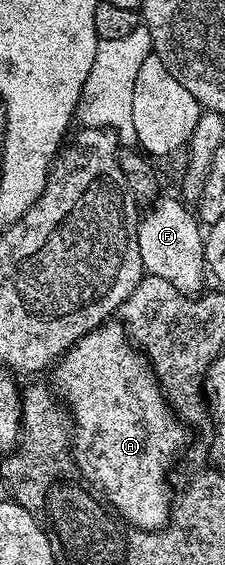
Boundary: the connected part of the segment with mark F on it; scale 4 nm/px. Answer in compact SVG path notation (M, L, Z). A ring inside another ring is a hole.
M160 196L148 208L147 214L139 217L139 230L137 231L137 247L141 251L141 263L144 270L152 277L160 277L169 283L173 283L173 287L177 287L177 291L198 295L204 292L203 273L205 277L205 262L203 259L203 239L204 230L199 230L199 221L178 201L175 197Z

